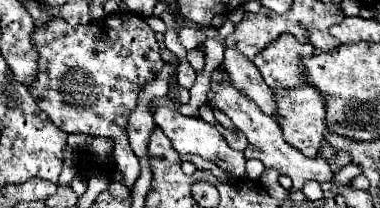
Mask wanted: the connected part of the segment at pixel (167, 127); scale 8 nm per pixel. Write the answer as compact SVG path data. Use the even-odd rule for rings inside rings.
M160 106L154 110L154 122L156 126L170 138L172 142L172 148L178 152L178 154L198 154L206 160L212 160L216 162L222 170L226 170L230 176L234 178L242 178L244 172L246 172L246 160L242 156L242 152L236 152L232 150L226 140L220 136L220 132L216 130L216 126L212 124L206 124L204 120L200 118L194 118L194 116L182 116L180 112L176 112L174 108L170 106Z

